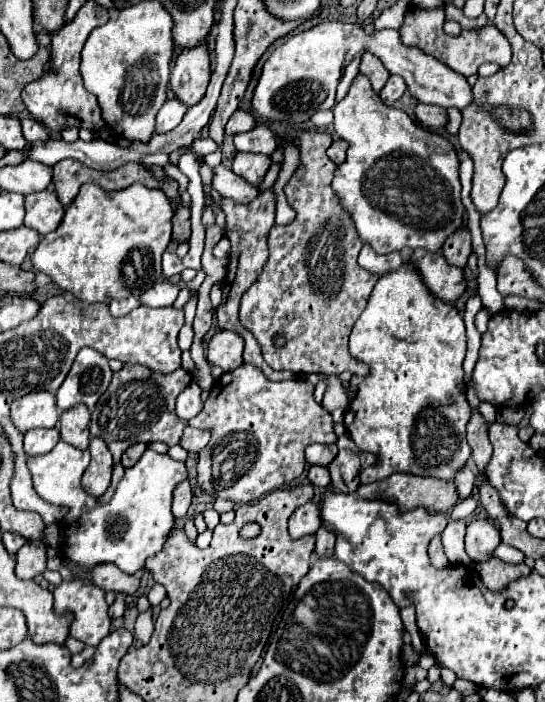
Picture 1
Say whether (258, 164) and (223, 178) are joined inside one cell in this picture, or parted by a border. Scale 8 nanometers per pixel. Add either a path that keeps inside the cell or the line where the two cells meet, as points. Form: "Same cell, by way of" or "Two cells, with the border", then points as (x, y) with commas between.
Two cells, with the border (231, 169), (236, 175), (248, 181), (250, 185), (258, 188)

